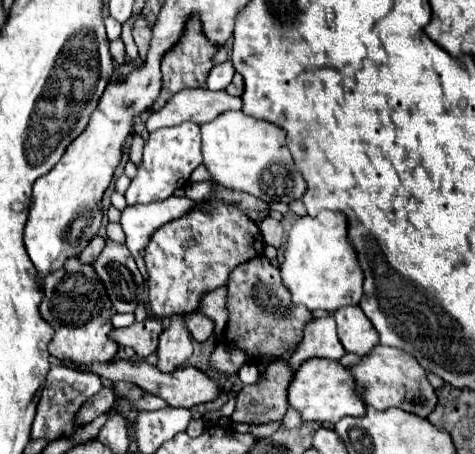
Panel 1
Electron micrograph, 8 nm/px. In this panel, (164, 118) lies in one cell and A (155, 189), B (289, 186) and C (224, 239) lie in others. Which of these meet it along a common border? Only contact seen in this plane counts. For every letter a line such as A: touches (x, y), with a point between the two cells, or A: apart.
A: touches (175, 125)
B: touches (219, 115)
C: apart

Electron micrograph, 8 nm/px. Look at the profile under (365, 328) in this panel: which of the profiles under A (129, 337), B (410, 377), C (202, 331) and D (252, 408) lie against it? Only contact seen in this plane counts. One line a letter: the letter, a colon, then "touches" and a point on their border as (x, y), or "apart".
A: apart
B: touches (371, 350)
C: apart
D: apart

